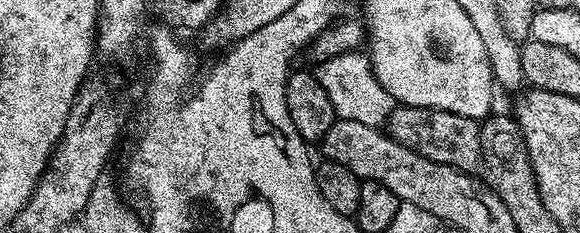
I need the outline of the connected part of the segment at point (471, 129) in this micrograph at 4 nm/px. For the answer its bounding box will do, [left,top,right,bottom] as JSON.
[388,105,481,173]

